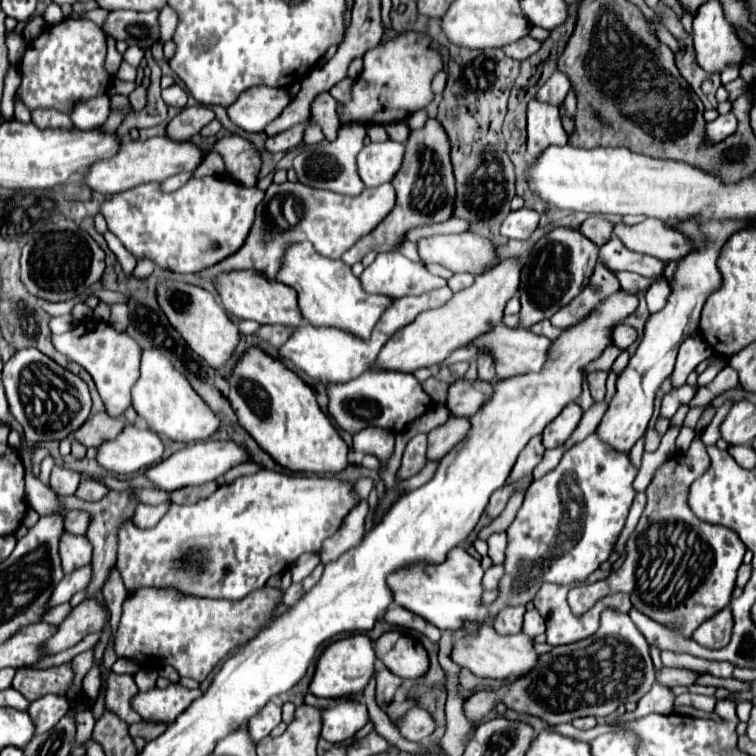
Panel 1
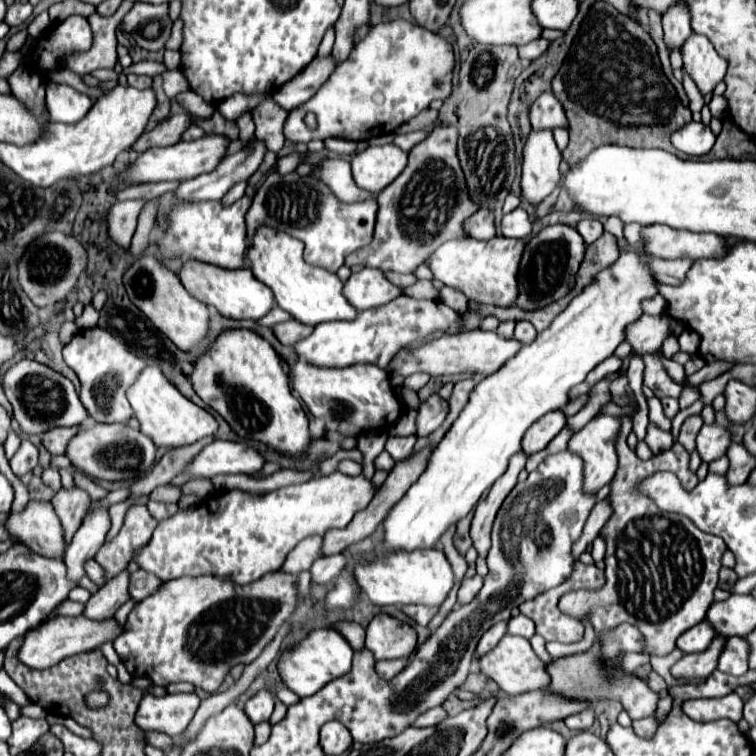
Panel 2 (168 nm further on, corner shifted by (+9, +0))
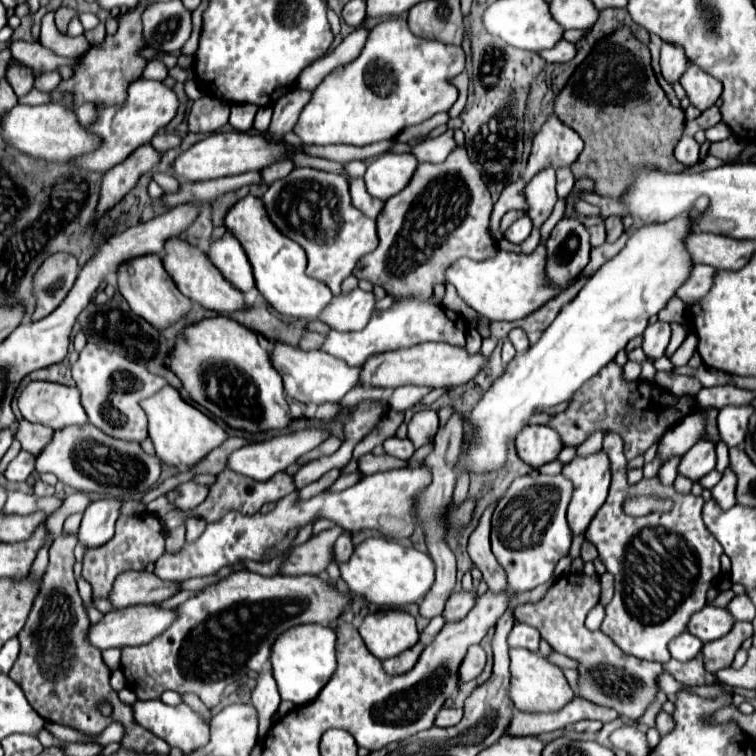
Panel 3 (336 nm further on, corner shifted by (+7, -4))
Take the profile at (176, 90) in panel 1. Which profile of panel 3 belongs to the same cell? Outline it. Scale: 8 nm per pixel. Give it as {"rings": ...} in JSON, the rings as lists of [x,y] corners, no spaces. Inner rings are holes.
{"rings":[[[203,96],[197,102],[193,102],[193,108],[189,112],[189,130],[191,132],[203,132],[213,134],[219,128],[223,128],[229,122],[229,104],[215,98],[215,96]]]}

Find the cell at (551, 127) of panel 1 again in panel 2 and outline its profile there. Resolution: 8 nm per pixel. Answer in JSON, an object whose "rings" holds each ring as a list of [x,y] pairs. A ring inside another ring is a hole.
{"rings":[[[531,128],[523,146],[523,176],[521,188],[525,200],[539,204],[557,188],[561,152],[551,130]]]}

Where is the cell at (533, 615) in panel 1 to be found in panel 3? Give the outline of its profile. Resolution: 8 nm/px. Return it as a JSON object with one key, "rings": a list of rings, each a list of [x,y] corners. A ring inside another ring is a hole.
{"rings":[[[517,622],[509,634],[509,646],[511,648],[527,648],[531,652],[537,652],[539,648],[539,632],[533,626],[527,626],[523,622]]]}

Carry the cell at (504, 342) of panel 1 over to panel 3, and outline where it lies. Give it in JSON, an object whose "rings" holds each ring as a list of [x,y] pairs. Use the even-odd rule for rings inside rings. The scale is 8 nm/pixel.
{"rings":[[[423,342],[405,350],[371,356],[371,360],[363,364],[359,380],[363,380],[363,386],[375,386],[375,388],[399,388],[409,384],[429,386],[429,388],[461,386],[469,382],[485,364],[487,364],[487,358],[483,358],[481,354],[469,356],[465,348],[455,348],[445,342]]]}

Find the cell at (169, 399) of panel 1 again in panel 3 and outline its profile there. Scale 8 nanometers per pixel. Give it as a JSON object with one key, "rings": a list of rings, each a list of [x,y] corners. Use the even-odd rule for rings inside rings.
{"rings":[[[165,386],[159,394],[143,400],[141,406],[149,418],[149,438],[153,440],[157,458],[167,466],[191,468],[199,464],[199,460],[203,460],[211,448],[217,448],[223,444],[223,440],[229,438],[229,434],[219,424],[215,424],[195,406],[187,404],[173,386]]]}

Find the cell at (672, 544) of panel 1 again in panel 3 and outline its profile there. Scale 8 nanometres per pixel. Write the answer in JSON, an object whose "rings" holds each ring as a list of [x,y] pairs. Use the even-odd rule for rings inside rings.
{"rings":[[[617,434],[603,438],[603,452],[607,452],[611,464],[611,488],[585,534],[597,546],[607,572],[615,574],[615,596],[605,606],[605,618],[599,630],[611,636],[623,652],[665,664],[671,658],[667,650],[669,640],[681,634],[687,628],[689,616],[707,604],[705,594],[721,574],[719,556],[723,548],[703,524],[701,510],[705,500],[693,494],[679,494],[673,486],[663,486],[663,492],[657,492],[659,498],[673,500],[669,512],[651,512],[639,518],[627,516],[623,512],[623,500],[631,494],[643,496],[647,492],[633,490],[627,484],[623,440]]]}

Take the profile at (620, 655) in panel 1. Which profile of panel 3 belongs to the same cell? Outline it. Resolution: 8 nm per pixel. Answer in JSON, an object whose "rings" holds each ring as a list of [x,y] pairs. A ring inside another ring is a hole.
{"rings":[[[661,712],[657,716],[657,730],[659,730],[661,736],[667,736],[667,732],[673,730],[673,724],[675,724],[675,720],[667,712]]]}

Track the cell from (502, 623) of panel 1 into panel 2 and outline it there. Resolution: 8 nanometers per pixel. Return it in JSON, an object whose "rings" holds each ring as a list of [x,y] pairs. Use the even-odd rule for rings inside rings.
{"rings":[[[503,620],[503,622],[497,622],[497,624],[493,624],[485,634],[483,634],[483,638],[479,640],[479,646],[477,646],[477,654],[481,656],[481,654],[485,654],[485,652],[489,652],[489,650],[493,650],[495,646],[497,646],[497,642],[503,638],[507,634],[507,620]]]}

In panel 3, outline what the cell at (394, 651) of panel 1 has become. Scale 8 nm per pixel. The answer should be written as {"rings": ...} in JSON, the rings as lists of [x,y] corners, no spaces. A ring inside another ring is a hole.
{"rings":[[[393,608],[367,614],[359,626],[359,634],[369,652],[379,660],[399,656],[419,640],[415,618]]]}

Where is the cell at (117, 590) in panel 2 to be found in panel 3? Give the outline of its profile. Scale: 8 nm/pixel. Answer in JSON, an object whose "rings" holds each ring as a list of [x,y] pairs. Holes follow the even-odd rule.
{"rings":[[[131,570],[119,574],[113,584],[109,600],[115,608],[127,608],[131,604],[157,604],[181,590],[181,584],[171,584],[171,580],[159,580],[153,572]]]}

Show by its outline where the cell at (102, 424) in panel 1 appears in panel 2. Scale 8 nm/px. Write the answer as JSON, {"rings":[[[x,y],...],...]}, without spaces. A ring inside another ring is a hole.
{"rings":[[[73,426],[73,428],[53,428],[49,432],[43,434],[43,446],[53,454],[53,456],[59,456],[59,454],[65,454],[65,448],[69,444],[69,440],[81,430],[83,426]]]}

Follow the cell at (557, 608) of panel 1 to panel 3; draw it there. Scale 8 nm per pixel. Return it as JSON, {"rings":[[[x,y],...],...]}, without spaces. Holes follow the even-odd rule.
{"rings":[[[567,574],[551,586],[551,590],[545,594],[541,602],[519,606],[515,610],[515,618],[519,622],[535,626],[555,652],[579,662],[579,698],[591,700],[593,704],[603,704],[607,708],[615,708],[621,718],[635,722],[645,714],[645,710],[655,700],[659,692],[657,676],[665,672],[665,668],[659,662],[647,662],[635,656],[627,656],[613,644],[611,638],[607,638],[601,632],[591,632],[585,628],[585,612],[589,612],[599,602],[599,596],[601,584],[597,576]]]}

